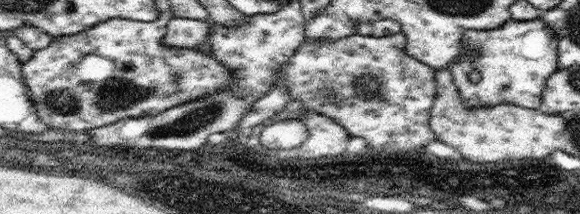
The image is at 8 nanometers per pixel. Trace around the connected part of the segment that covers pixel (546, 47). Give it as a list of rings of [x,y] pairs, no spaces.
[[[510,18],[494,29],[465,31],[461,41],[465,51],[447,69],[467,108],[492,107],[500,103],[528,109],[541,106],[546,80],[559,68],[559,39],[542,18],[527,22]]]

